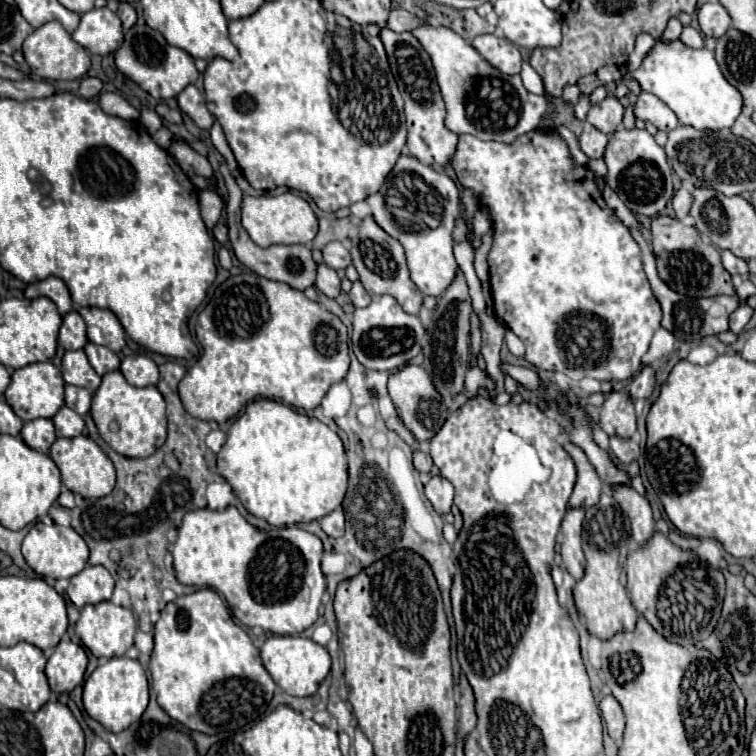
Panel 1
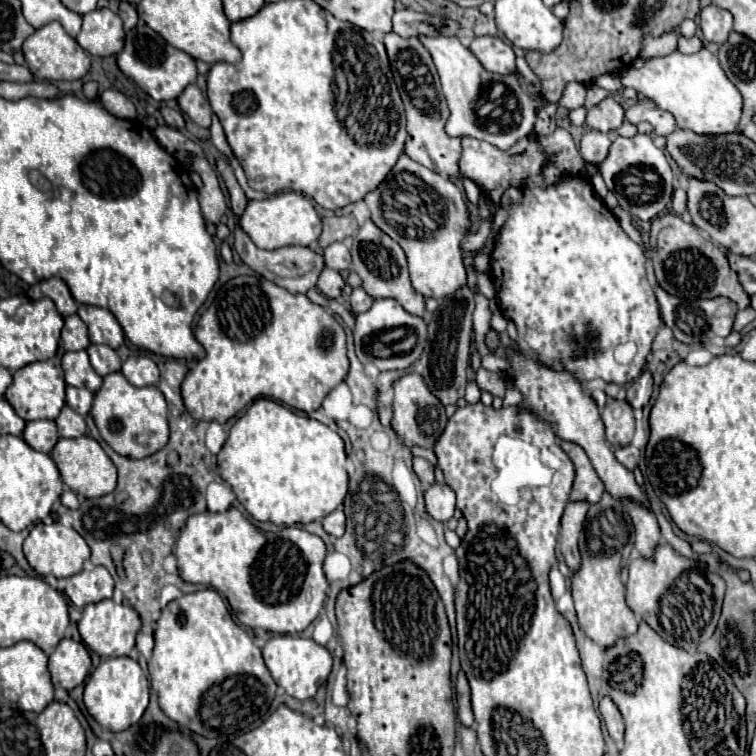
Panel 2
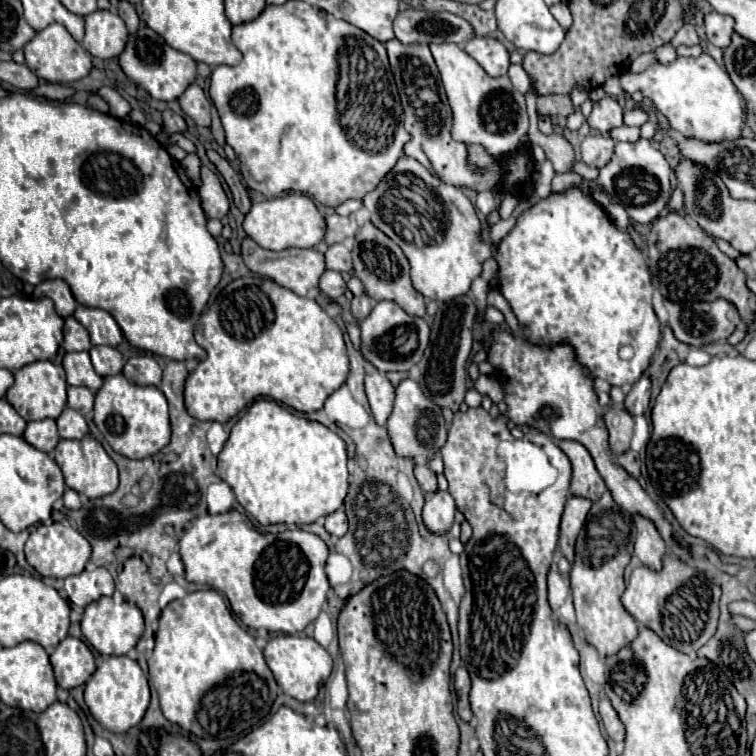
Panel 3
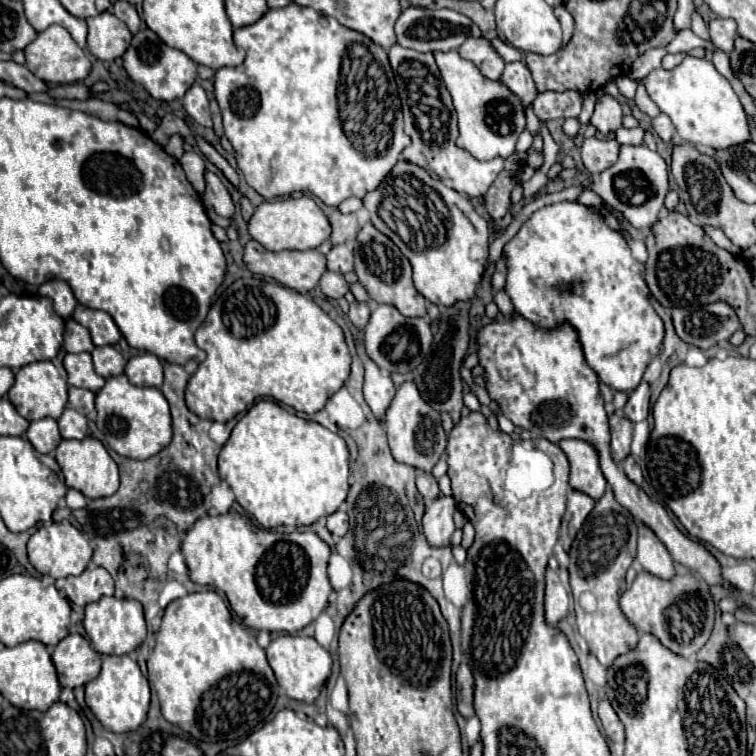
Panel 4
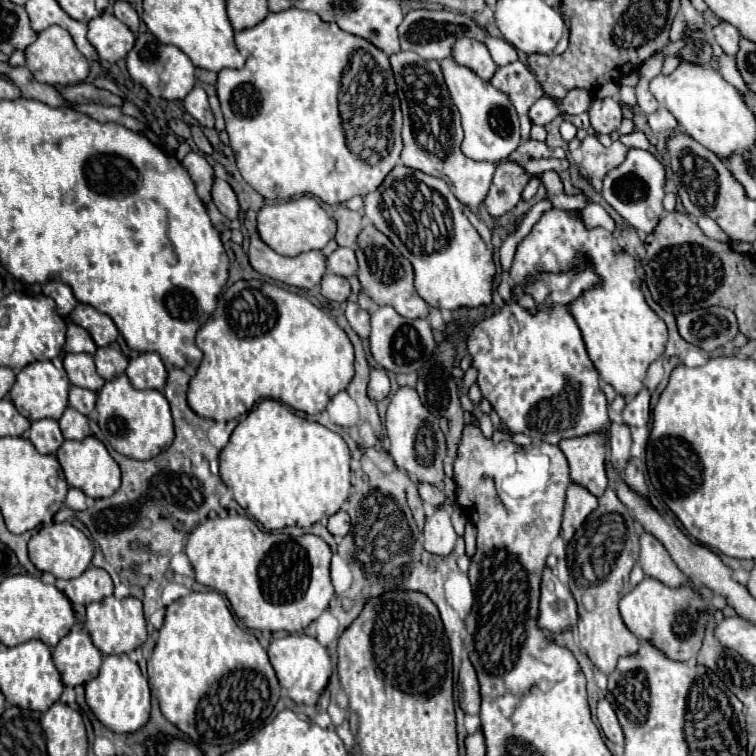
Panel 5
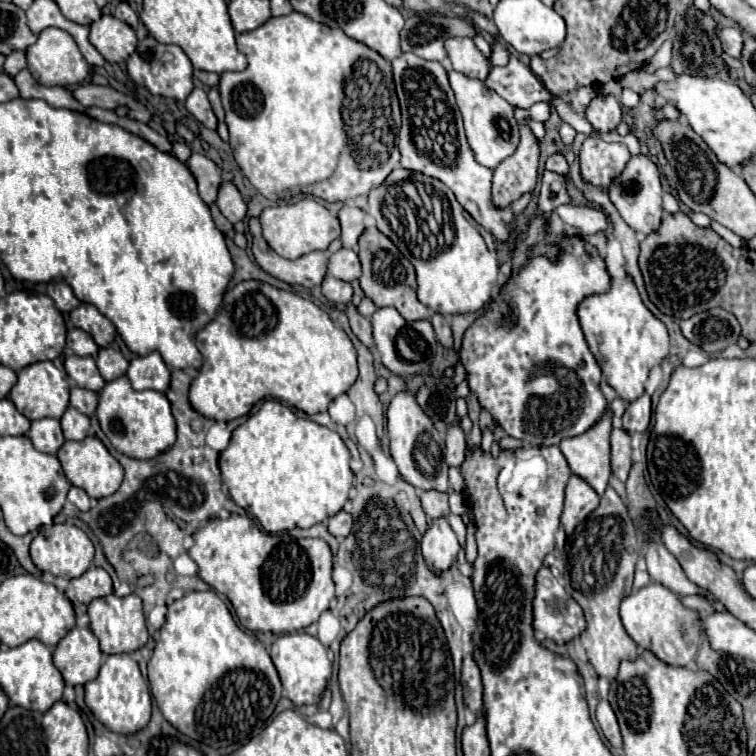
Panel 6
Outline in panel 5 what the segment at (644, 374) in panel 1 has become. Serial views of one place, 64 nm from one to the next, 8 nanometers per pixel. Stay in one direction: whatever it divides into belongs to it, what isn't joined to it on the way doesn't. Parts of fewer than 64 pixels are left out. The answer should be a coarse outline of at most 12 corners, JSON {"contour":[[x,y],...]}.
{"contour":[[646,388],[626,402],[624,424],[648,424],[650,392]]}

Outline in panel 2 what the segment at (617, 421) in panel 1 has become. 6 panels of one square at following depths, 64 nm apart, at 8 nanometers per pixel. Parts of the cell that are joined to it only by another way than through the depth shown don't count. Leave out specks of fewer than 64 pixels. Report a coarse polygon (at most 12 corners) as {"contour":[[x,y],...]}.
{"contour":[[608,400],[602,410],[606,440],[628,446],[634,414],[626,400]]}

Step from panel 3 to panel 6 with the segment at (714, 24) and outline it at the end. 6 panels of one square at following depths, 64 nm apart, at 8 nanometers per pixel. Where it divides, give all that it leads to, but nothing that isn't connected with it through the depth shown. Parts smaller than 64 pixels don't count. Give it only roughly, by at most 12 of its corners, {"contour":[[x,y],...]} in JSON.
{"contour":[[722,28],[718,32],[728,56],[740,58],[744,36],[740,28]]}

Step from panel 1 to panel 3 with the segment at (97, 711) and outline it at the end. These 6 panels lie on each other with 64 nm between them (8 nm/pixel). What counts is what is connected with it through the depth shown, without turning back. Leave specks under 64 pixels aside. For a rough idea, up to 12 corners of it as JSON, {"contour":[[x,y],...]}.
{"contour":[[108,656],[84,700],[110,732],[128,732],[150,704],[147,676]]}

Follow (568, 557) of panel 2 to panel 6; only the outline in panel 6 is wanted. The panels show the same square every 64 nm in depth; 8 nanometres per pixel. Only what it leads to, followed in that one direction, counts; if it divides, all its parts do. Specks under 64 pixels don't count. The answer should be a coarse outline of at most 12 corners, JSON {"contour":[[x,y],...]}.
{"contour":[[572,474],[562,526],[572,534],[600,504],[596,490]]}

